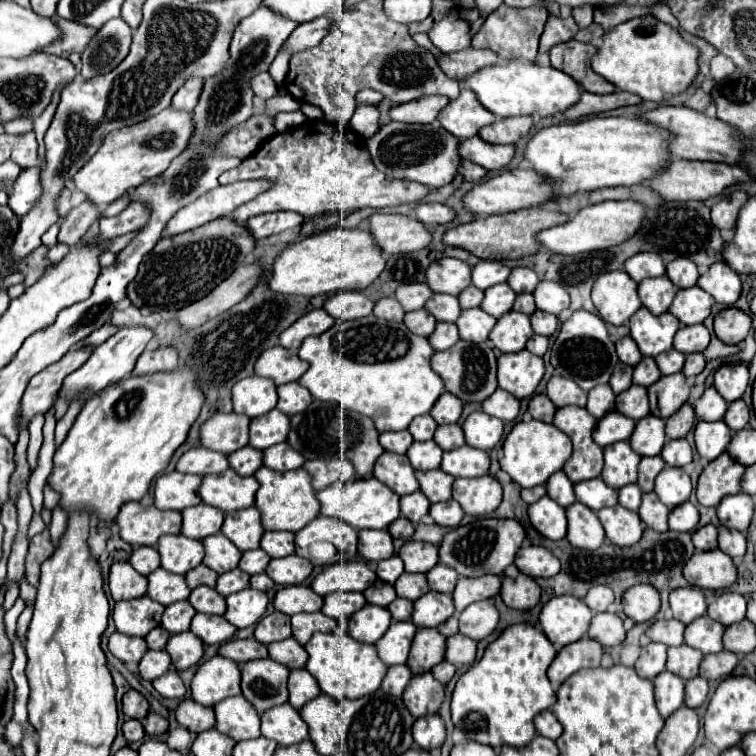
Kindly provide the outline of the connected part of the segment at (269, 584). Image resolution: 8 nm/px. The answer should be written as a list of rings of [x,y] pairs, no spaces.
[[[254,574],[252,578],[250,578],[250,586],[252,588],[256,588],[256,590],[270,590],[270,588],[274,588],[274,580],[268,576],[268,574]]]

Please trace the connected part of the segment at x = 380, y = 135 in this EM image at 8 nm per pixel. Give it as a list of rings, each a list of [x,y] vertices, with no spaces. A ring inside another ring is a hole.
[[[390,122],[382,126],[372,138],[366,140],[366,148],[372,156],[374,166],[386,174],[386,178],[398,180],[414,180],[432,188],[440,188],[448,184],[456,172],[458,164],[462,162],[456,156],[458,138],[448,134],[438,122],[432,124],[402,124]]]

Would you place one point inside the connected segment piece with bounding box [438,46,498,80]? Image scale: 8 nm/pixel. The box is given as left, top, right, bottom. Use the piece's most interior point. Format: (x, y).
(458, 65)

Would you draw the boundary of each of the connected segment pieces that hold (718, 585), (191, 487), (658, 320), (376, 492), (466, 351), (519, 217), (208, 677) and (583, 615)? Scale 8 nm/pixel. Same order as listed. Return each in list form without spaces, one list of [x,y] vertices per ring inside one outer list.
[[[708,550],[694,554],[684,566],[684,578],[698,588],[722,590],[738,580],[738,568],[722,550]]]
[[[170,472],[158,476],[154,484],[154,506],[160,510],[184,510],[188,506],[196,506],[200,502],[198,488],[202,484],[202,476]]]
[[[640,308],[630,318],[630,332],[636,340],[640,352],[644,356],[656,358],[660,352],[666,352],[672,348],[672,338],[678,330],[680,322],[672,318],[670,312],[664,312],[660,316],[654,316],[650,310]]]
[[[356,478],[352,482],[338,482],[338,484],[332,484],[324,490],[320,490],[316,496],[320,498],[320,504],[322,504],[320,514],[342,518],[346,524],[350,524],[356,530],[364,530],[364,528],[384,530],[400,516],[398,494],[388,490],[388,486],[384,486],[376,478],[368,478],[368,480]]]
[[[458,340],[452,350],[434,352],[432,356],[432,370],[444,380],[444,386],[450,394],[458,396],[464,402],[482,402],[488,398],[496,388],[496,356],[486,342],[474,344],[466,340]]]
[[[524,208],[524,210],[516,210],[516,212],[508,212],[508,214],[496,214],[496,216],[478,216],[476,220],[468,222],[468,224],[460,224],[456,228],[450,228],[444,232],[442,242],[446,246],[456,246],[456,248],[464,248],[470,254],[484,258],[484,260],[518,260],[522,256],[534,254],[540,246],[536,246],[536,232],[548,228],[548,226],[556,226],[560,222],[568,220],[566,214],[560,214],[552,208]]]
[[[214,656],[200,664],[192,678],[192,698],[202,706],[216,706],[228,696],[240,694],[240,670],[238,664]]]
[[[554,596],[540,612],[540,624],[548,640],[560,650],[562,646],[580,640],[590,626],[592,610],[578,598]]]

